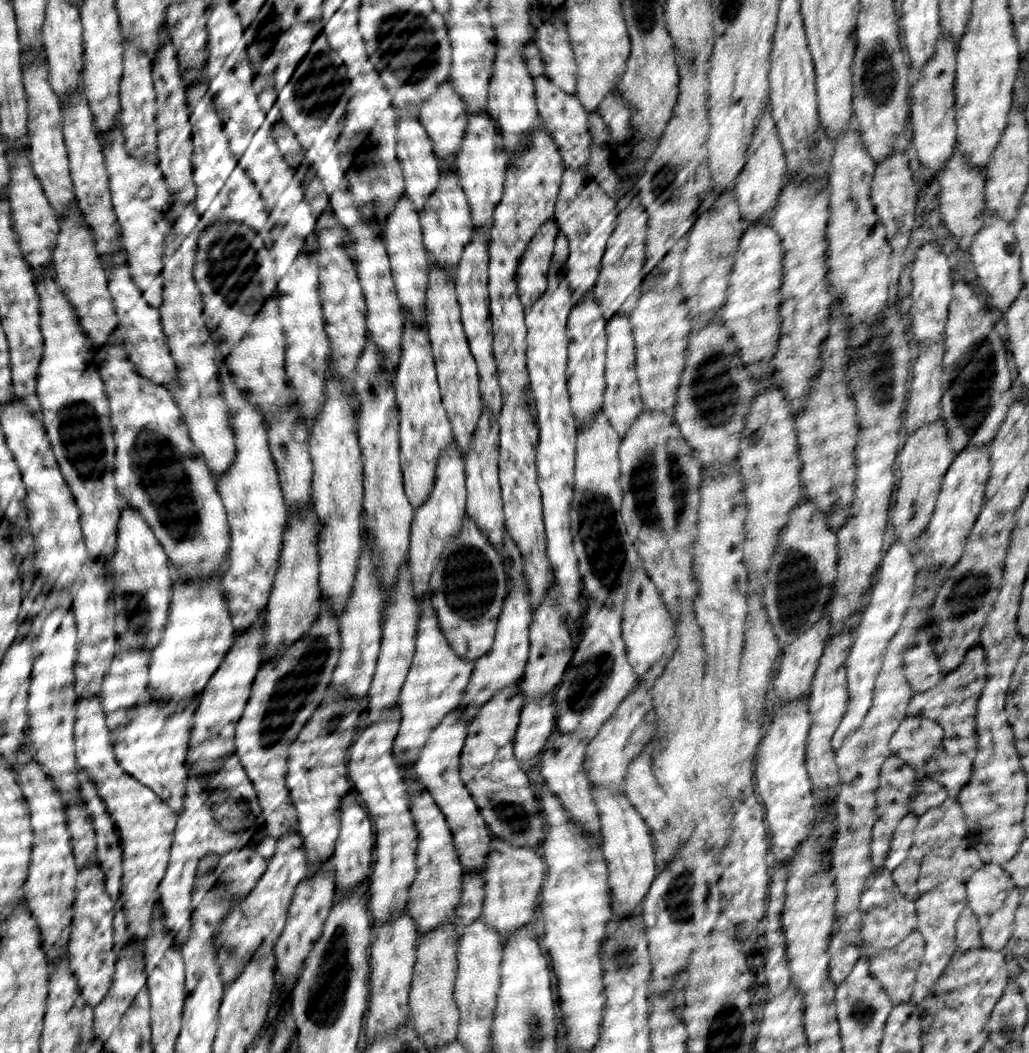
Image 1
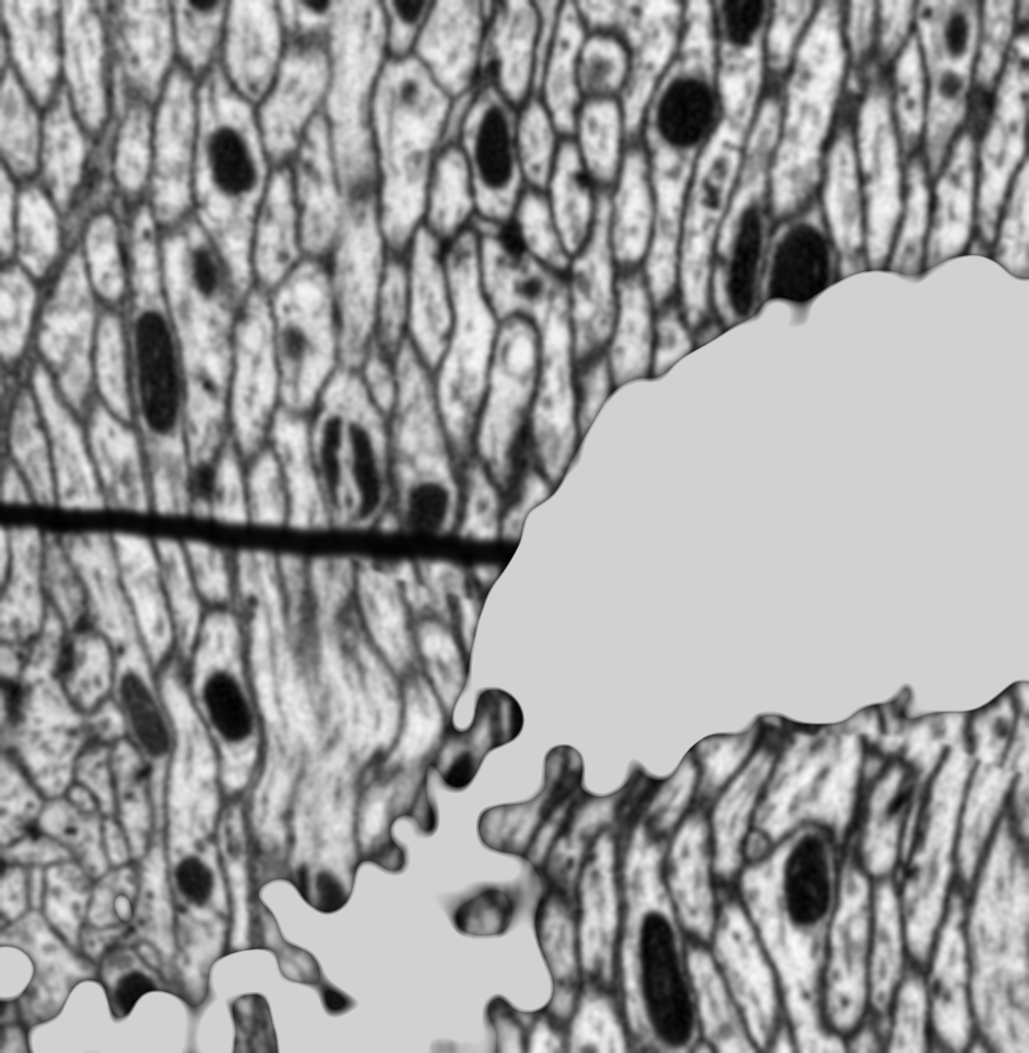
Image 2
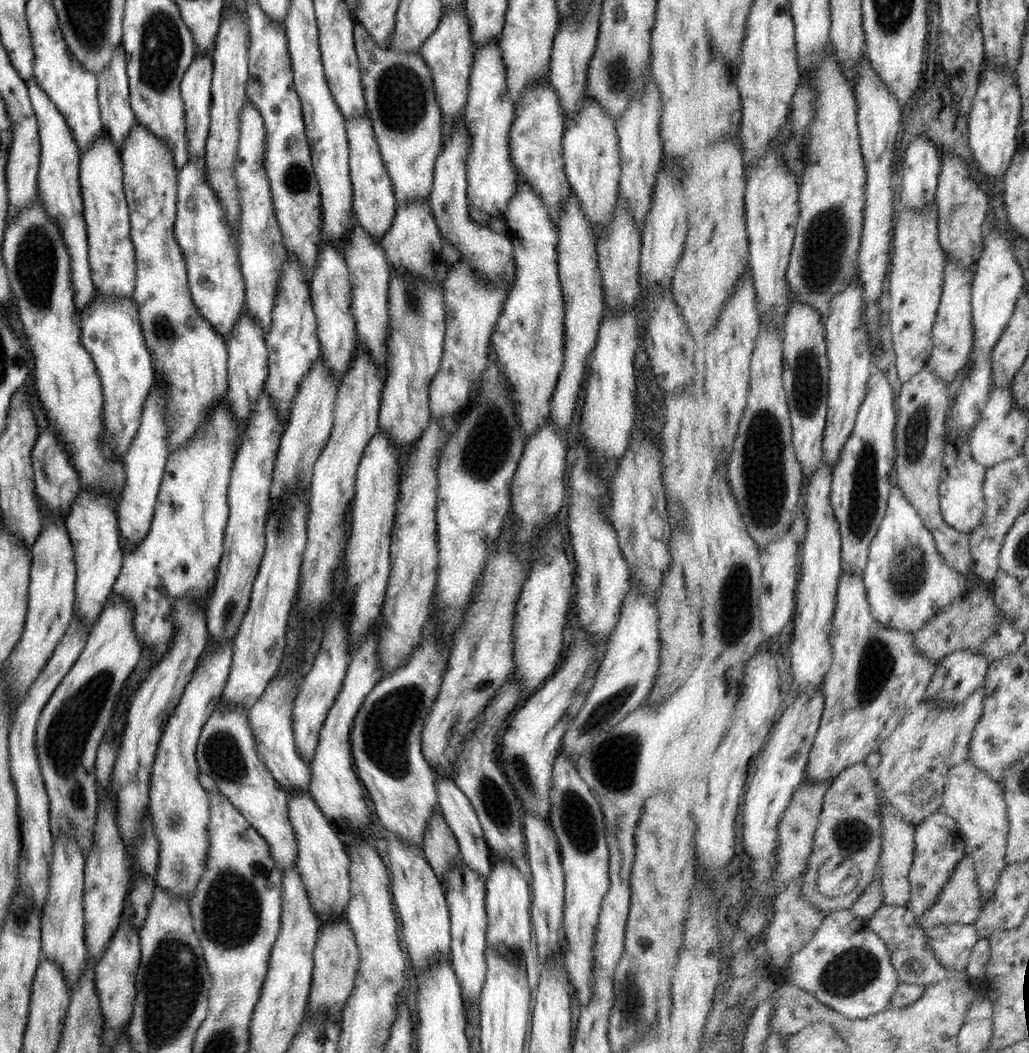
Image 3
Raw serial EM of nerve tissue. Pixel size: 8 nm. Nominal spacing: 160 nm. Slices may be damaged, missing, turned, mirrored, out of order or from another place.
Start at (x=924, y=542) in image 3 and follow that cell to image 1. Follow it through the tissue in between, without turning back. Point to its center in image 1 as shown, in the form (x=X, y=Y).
(x=881, y=622)

